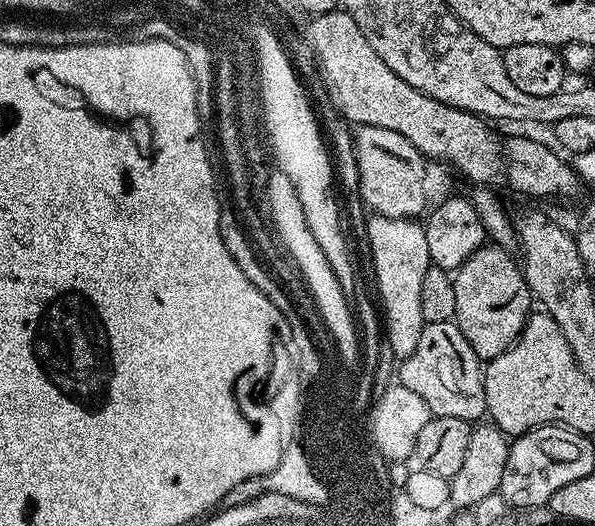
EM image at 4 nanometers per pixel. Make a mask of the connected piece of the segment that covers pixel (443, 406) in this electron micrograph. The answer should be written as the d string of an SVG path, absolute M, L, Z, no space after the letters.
M452 321L434 322L425 324L422 330L422 338L418 338L418 346L414 346L414 354L403 357L399 361L400 376L398 383L406 386L406 390L414 390L422 402L426 402L429 413L432 416L445 416L446 418L462 418L469 422L476 422L486 412L486 390L484 389L484 373L482 361L470 350L470 342L462 338L462 330Z

